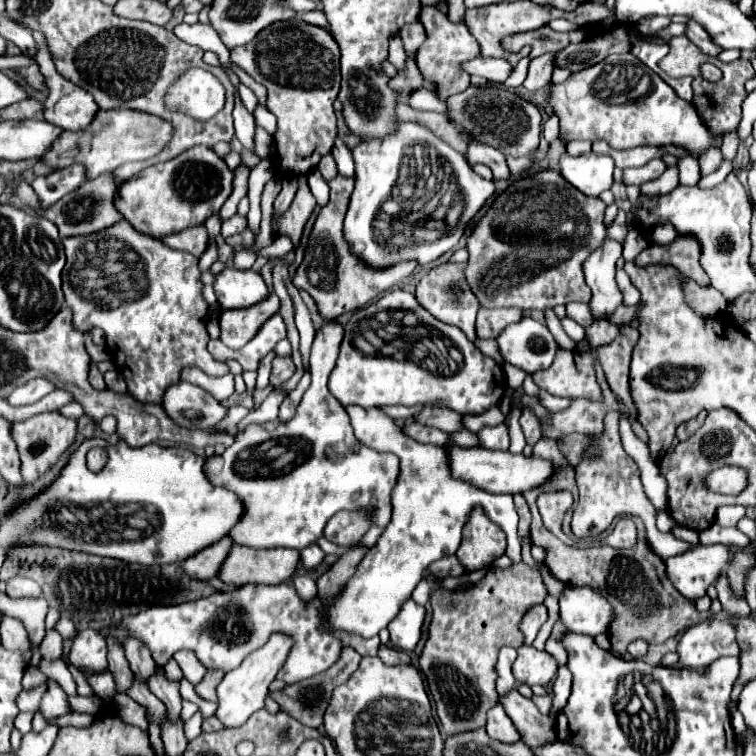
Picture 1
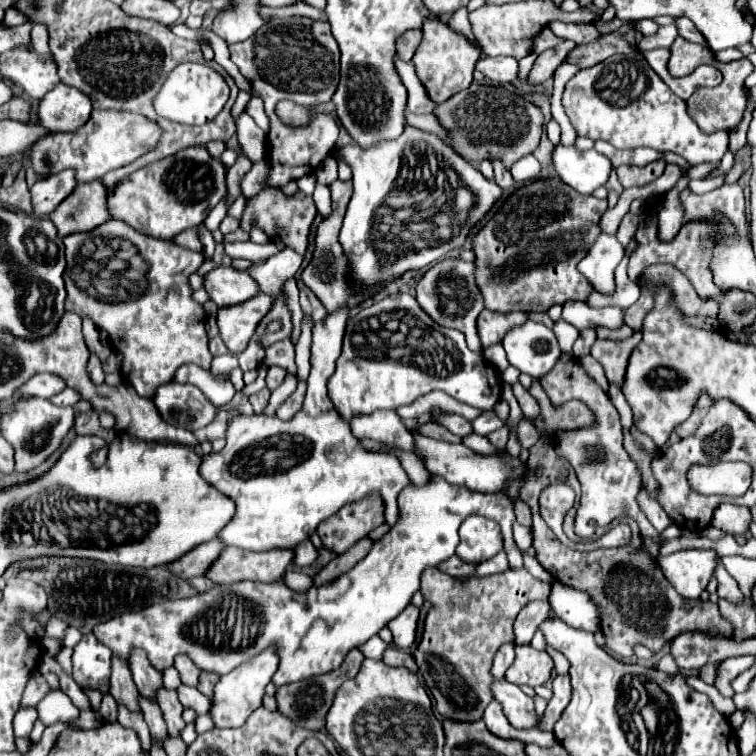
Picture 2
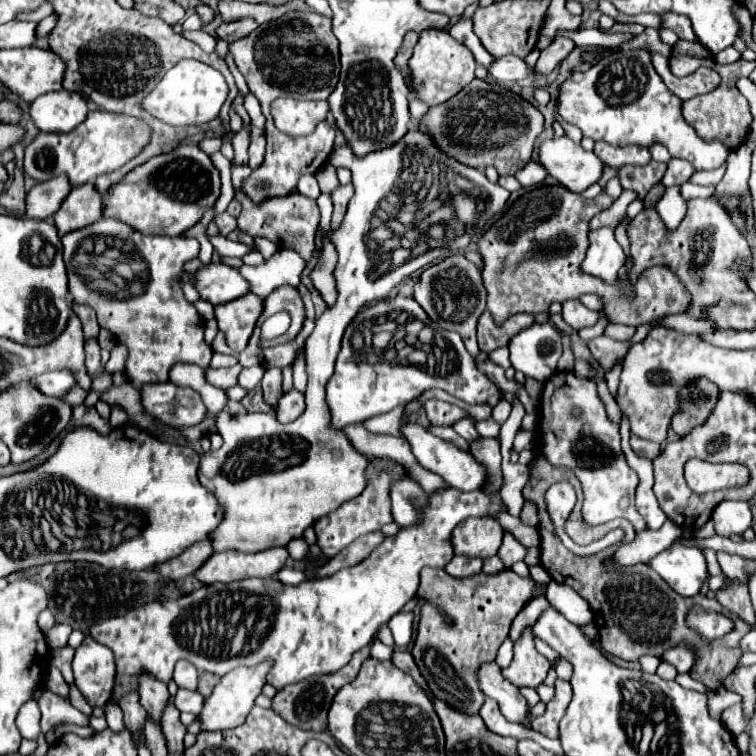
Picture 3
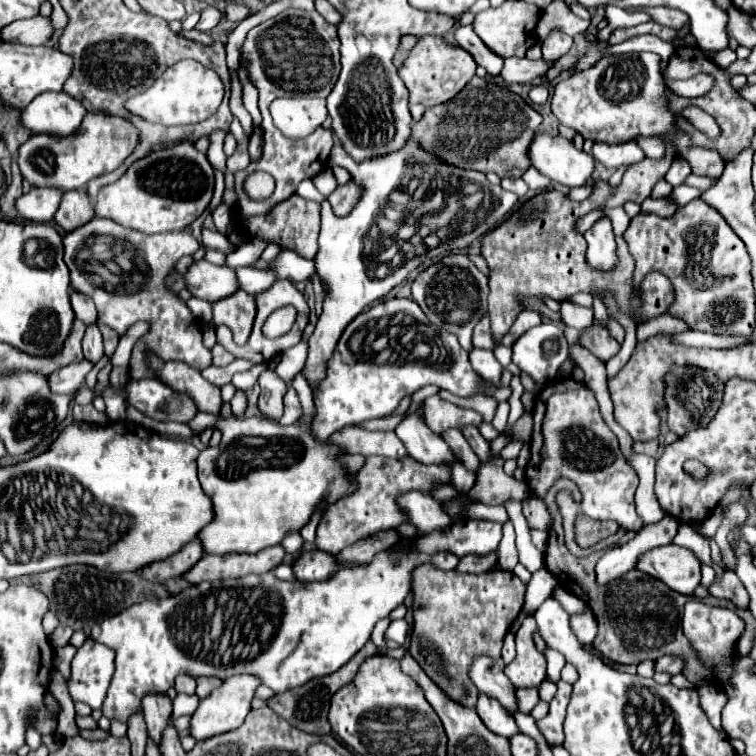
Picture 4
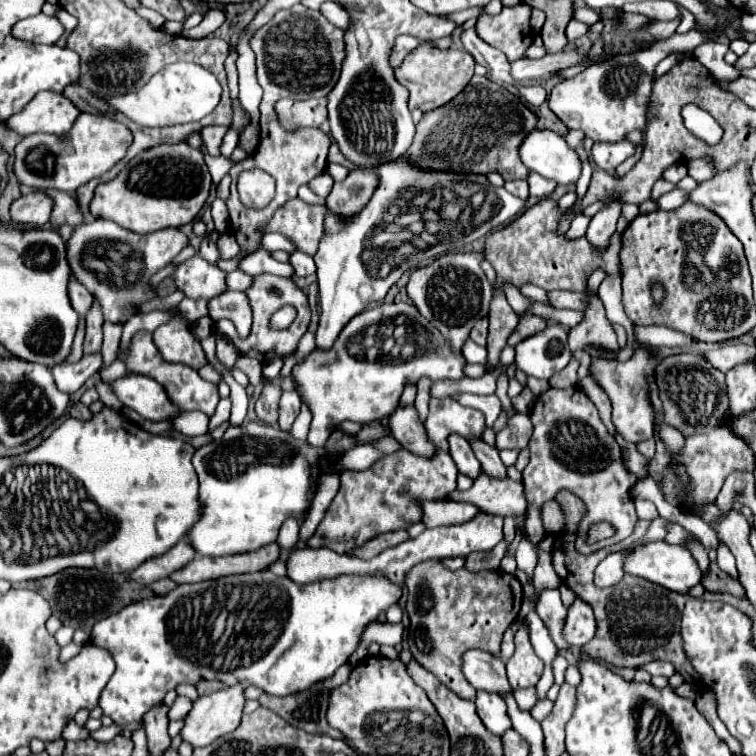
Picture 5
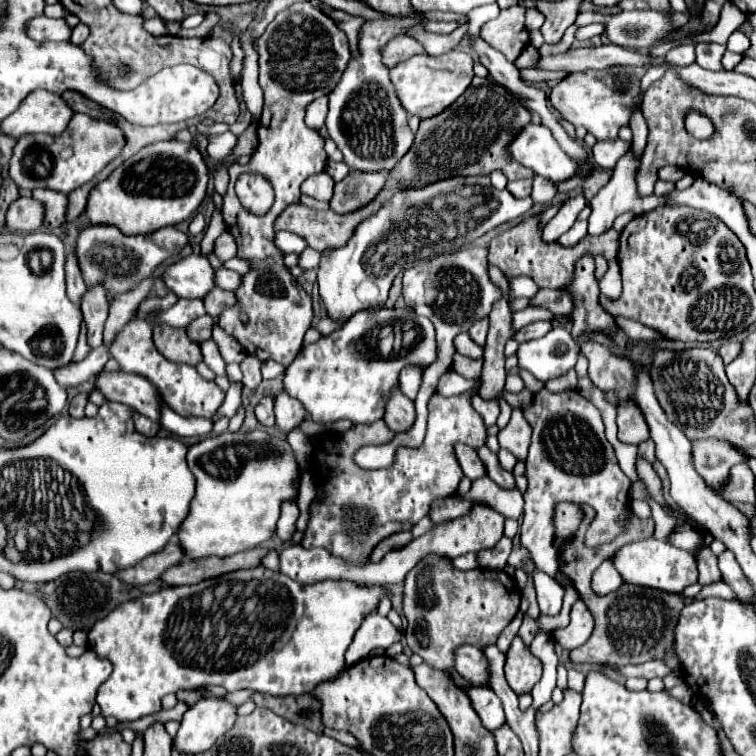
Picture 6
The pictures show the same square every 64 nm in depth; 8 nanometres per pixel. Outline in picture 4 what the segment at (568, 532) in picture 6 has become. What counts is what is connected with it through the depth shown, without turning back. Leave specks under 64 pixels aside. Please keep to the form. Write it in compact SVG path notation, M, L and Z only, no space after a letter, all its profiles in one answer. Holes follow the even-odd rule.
M528 496L524 500L524 516L526 516L526 522L532 529L548 530L550 528L550 514L548 514L548 508L546 504L536 498L536 496Z

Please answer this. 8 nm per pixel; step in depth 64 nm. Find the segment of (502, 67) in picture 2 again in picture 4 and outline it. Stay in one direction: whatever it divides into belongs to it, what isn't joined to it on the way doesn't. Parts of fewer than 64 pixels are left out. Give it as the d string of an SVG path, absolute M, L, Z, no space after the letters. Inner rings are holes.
M504 58L504 66L500 70L500 76L512 84L528 84L534 82L538 78L542 78L546 74L546 70L550 70L552 66L546 66L546 62L542 60L528 60L528 58Z

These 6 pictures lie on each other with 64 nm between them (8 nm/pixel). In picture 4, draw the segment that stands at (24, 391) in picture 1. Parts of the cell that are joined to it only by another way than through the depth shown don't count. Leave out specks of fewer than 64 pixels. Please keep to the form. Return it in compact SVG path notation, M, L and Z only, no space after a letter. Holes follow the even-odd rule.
M78 362L78 364L70 364L70 366L64 366L64 368L48 374L46 380L48 380L50 392L68 394L68 396L76 394L76 390L82 386L82 382L90 370L92 370L90 362Z

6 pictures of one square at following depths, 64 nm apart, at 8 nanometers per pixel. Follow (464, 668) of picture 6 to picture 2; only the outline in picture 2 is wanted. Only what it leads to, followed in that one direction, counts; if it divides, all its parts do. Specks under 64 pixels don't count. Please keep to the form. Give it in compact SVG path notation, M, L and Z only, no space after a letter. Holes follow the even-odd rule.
M494 680L494 698L502 704L502 710L506 718L514 724L514 728L520 730L532 730L538 728L540 716L534 710L534 700L528 698L516 684L510 684L506 680Z

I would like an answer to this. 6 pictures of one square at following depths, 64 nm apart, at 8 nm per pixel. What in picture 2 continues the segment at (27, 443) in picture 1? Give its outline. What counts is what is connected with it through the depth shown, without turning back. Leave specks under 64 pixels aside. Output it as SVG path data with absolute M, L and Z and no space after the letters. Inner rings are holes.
M30 398L26 402L16 404L18 410L10 416L2 416L2 436L16 450L16 470L30 472L44 464L64 442L70 428L74 426L74 410L58 408L42 398Z

